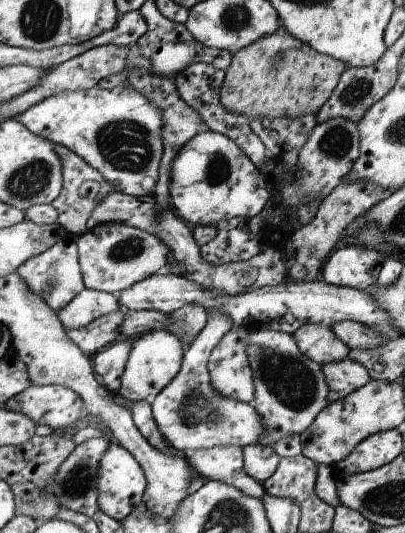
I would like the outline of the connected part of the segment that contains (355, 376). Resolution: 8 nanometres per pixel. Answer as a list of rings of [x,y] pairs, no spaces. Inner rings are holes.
[[[350,357],[343,361],[327,363],[323,370],[331,387],[330,403],[345,399],[347,395],[365,387],[372,380],[367,367]]]

